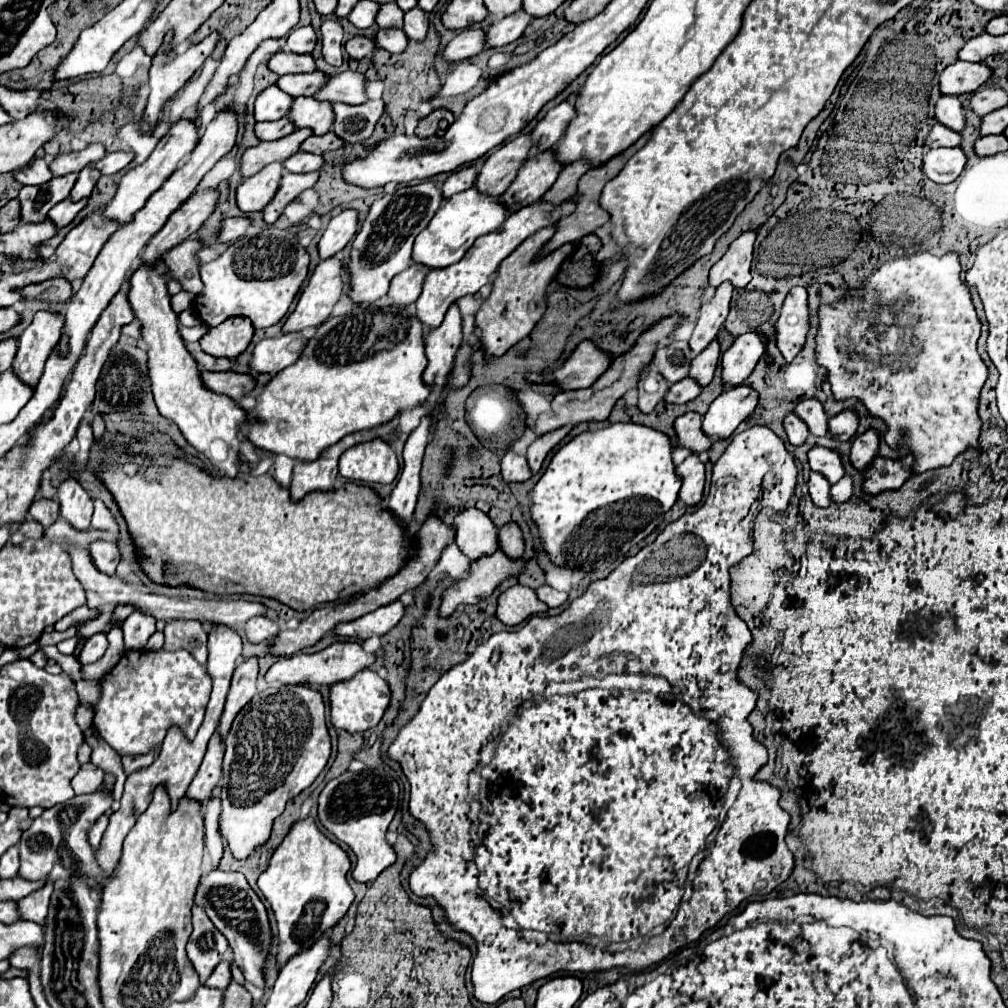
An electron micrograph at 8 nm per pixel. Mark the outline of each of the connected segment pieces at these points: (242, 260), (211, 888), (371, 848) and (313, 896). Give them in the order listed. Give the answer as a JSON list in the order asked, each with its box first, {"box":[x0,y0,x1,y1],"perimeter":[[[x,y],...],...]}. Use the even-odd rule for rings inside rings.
[{"box":[193,230,309,328],"perimeter":[[[263,230],[263,234],[255,238],[233,242],[217,260],[201,264],[201,280],[205,288],[195,298],[193,308],[207,326],[217,326],[231,316],[247,316],[255,328],[267,328],[287,314],[293,298],[307,278],[307,272],[309,254],[295,234],[269,238],[269,232]],[[301,262],[307,262],[305,270],[301,270]]]},{"box":[195,870,271,988],"perimeter":[[[213,870],[207,876],[201,878],[201,884],[197,888],[195,902],[203,906],[215,928],[229,940],[229,946],[235,954],[235,964],[241,968],[247,982],[265,988],[265,974],[263,966],[271,950],[271,924],[267,916],[267,908],[259,900],[259,896],[249,886],[247,878],[241,872],[221,872]]]},{"box":[319,770,399,882],"perimeter":[[[347,770],[341,776],[333,778],[319,796],[321,824],[357,854],[357,866],[351,872],[357,882],[373,882],[387,866],[391,866],[397,860],[393,846],[385,840],[385,832],[399,806],[399,792],[391,790],[389,782],[395,780],[373,770]]]},{"box":[257,816,355,966],"perimeter":[[[311,816],[299,820],[291,826],[287,836],[279,844],[279,848],[273,852],[269,868],[259,876],[259,882],[257,882],[259,890],[263,892],[263,896],[269,900],[271,908],[275,910],[277,930],[279,930],[277,932],[277,936],[279,936],[279,954],[277,954],[279,966],[283,966],[293,954],[301,952],[301,948],[309,948],[321,934],[325,934],[329,928],[333,928],[339,922],[339,918],[349,910],[349,906],[355,898],[353,890],[347,882],[349,870],[351,870],[351,860],[349,860],[347,852],[343,848],[339,848],[339,844],[331,842],[317,828],[317,824]]]}]

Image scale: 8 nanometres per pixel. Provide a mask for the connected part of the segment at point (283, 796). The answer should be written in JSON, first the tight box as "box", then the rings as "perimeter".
{"box":[219,684,331,860],"perimeter":[[[307,684],[271,686],[263,692],[257,692],[251,698],[249,706],[245,706],[241,714],[237,714],[237,718],[233,720],[233,726],[225,738],[225,746],[227,772],[223,774],[221,788],[219,834],[225,838],[233,858],[247,860],[259,846],[269,840],[273,820],[285,810],[287,800],[309,788],[323,772],[331,756],[331,736],[325,724],[323,696]]]}

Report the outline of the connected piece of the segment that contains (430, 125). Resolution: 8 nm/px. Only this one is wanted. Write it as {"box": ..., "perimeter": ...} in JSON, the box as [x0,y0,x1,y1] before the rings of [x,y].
{"box":[415,110,455,138],"perimeter":[[[433,110],[429,116],[421,118],[415,134],[417,134],[419,138],[441,136],[441,134],[445,134],[445,130],[453,124],[453,120],[455,120],[453,112],[449,112],[449,110]]]}

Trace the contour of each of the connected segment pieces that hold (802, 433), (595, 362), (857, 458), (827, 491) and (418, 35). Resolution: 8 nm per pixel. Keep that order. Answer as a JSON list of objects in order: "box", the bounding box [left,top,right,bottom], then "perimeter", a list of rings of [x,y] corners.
[{"box":[783,412,809,446],"perimeter":[[[791,412],[791,414],[785,416],[783,426],[785,426],[787,436],[789,436],[789,442],[791,442],[793,446],[801,446],[801,444],[805,444],[805,440],[809,438],[809,428],[805,426],[805,422],[803,422],[795,412]]]},{"box":[551,340,613,390],"perimeter":[[[583,340],[575,352],[567,358],[565,366],[551,374],[553,382],[559,384],[563,390],[577,390],[589,388],[605,370],[609,370],[613,362],[613,354],[601,350],[595,342]]]},{"box":[851,430,879,470],"perimeter":[[[867,430],[863,436],[857,436],[851,448],[851,462],[857,470],[863,470],[869,466],[879,454],[879,432],[877,430]]]},{"box":[809,472,831,508],"perimeter":[[[811,472],[811,476],[809,476],[809,494],[811,494],[811,500],[817,506],[827,508],[831,504],[831,484],[829,484],[829,480],[819,472]]]},{"box":[403,8,429,40],"perimeter":[[[413,8],[409,12],[405,12],[405,26],[403,26],[405,34],[411,40],[425,40],[427,32],[429,32],[429,14],[423,12],[421,8]]]}]

